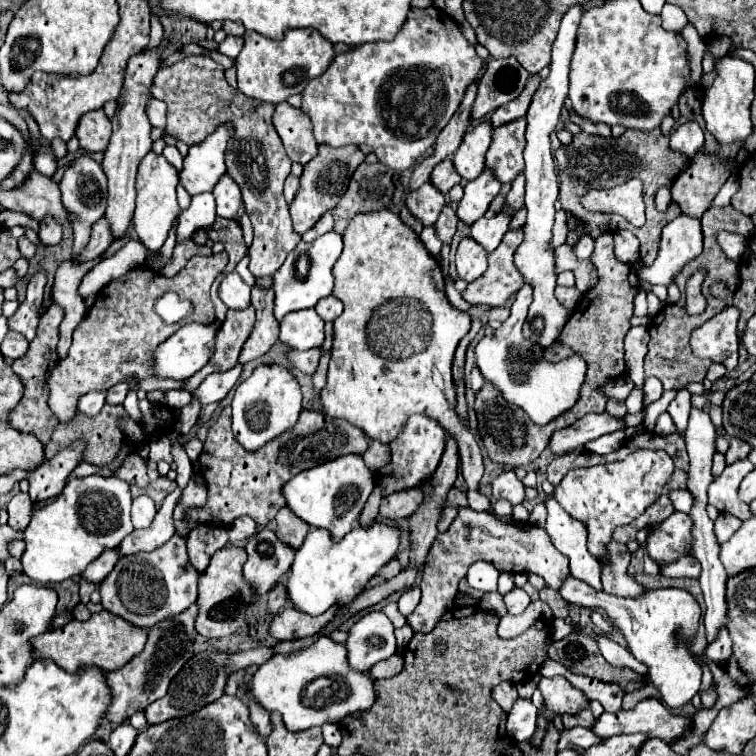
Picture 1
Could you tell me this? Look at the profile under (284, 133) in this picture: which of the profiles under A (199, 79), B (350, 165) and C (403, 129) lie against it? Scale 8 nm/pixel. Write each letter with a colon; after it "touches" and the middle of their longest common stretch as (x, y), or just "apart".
A: touches (278, 136)
B: touches (313, 157)
C: touches (311, 124)

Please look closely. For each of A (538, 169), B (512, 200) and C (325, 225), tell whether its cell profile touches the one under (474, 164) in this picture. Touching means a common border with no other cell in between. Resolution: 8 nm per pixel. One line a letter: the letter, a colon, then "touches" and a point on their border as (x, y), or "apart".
A: apart
B: apart
C: apart

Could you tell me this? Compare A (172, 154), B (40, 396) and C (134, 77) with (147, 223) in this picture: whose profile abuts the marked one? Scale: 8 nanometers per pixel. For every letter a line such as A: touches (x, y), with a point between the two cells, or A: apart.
A: touches (170, 163)
B: apart
C: touches (135, 184)

